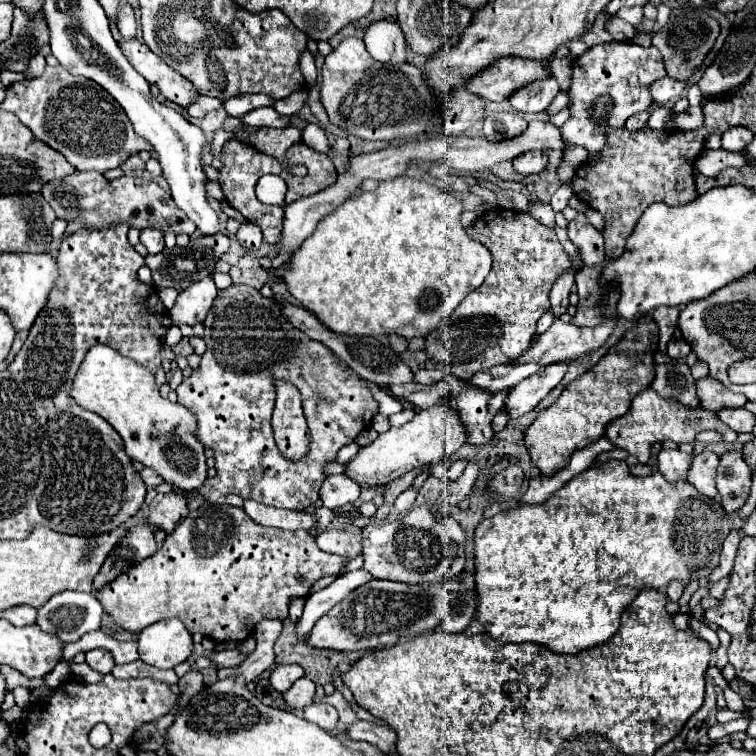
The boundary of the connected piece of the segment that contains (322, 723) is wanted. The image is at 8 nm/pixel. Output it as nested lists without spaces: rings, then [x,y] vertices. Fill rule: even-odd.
[[[313,703],[313,705],[309,705],[303,711],[303,717],[309,723],[315,723],[321,729],[327,729],[327,731],[335,731],[337,729],[337,723],[339,723],[339,717],[337,717],[335,707],[327,705],[327,703]]]

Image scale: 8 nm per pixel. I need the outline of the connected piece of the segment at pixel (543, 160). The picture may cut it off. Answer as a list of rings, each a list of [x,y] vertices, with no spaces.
[[[527,151],[527,153],[521,153],[521,157],[515,157],[513,167],[521,175],[541,173],[547,167],[547,153],[543,153],[543,151]]]

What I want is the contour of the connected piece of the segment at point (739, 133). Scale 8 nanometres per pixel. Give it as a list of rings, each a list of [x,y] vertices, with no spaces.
[[[735,127],[735,129],[727,129],[723,135],[721,135],[721,147],[725,151],[743,151],[747,147],[747,143],[753,139],[751,131],[749,129],[743,129],[743,127]]]

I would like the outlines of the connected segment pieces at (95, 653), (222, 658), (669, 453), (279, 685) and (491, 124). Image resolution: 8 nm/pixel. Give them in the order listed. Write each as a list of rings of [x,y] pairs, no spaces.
[[[93,649],[87,653],[87,665],[103,675],[111,673],[115,667],[115,661],[111,657],[111,653],[107,653],[107,649]]]
[[[235,647],[233,651],[225,649],[221,653],[213,653],[211,655],[211,663],[217,665],[217,667],[235,667],[235,665],[239,665],[243,661],[245,661],[245,655],[241,653],[239,647]]]
[[[679,449],[659,451],[659,455],[657,455],[657,471],[671,483],[685,481],[687,473],[689,473],[691,457],[693,457],[693,453],[683,453]]]
[[[277,665],[271,675],[269,675],[269,683],[275,691],[285,693],[287,689],[291,689],[291,685],[301,679],[305,673],[299,665]]]
[[[489,113],[483,119],[483,135],[489,141],[503,141],[521,135],[527,129],[527,121],[519,113]]]

